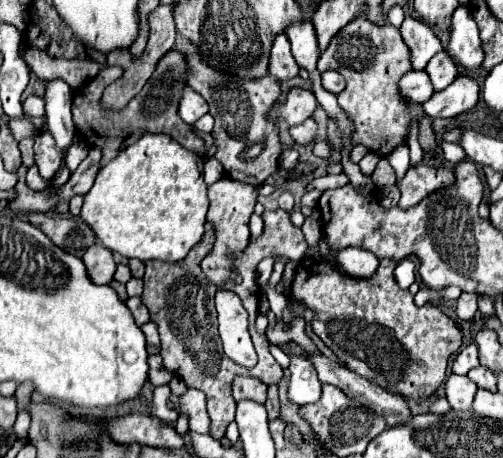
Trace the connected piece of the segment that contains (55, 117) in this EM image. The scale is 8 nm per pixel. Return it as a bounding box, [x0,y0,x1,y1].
[46,78,76,148]

